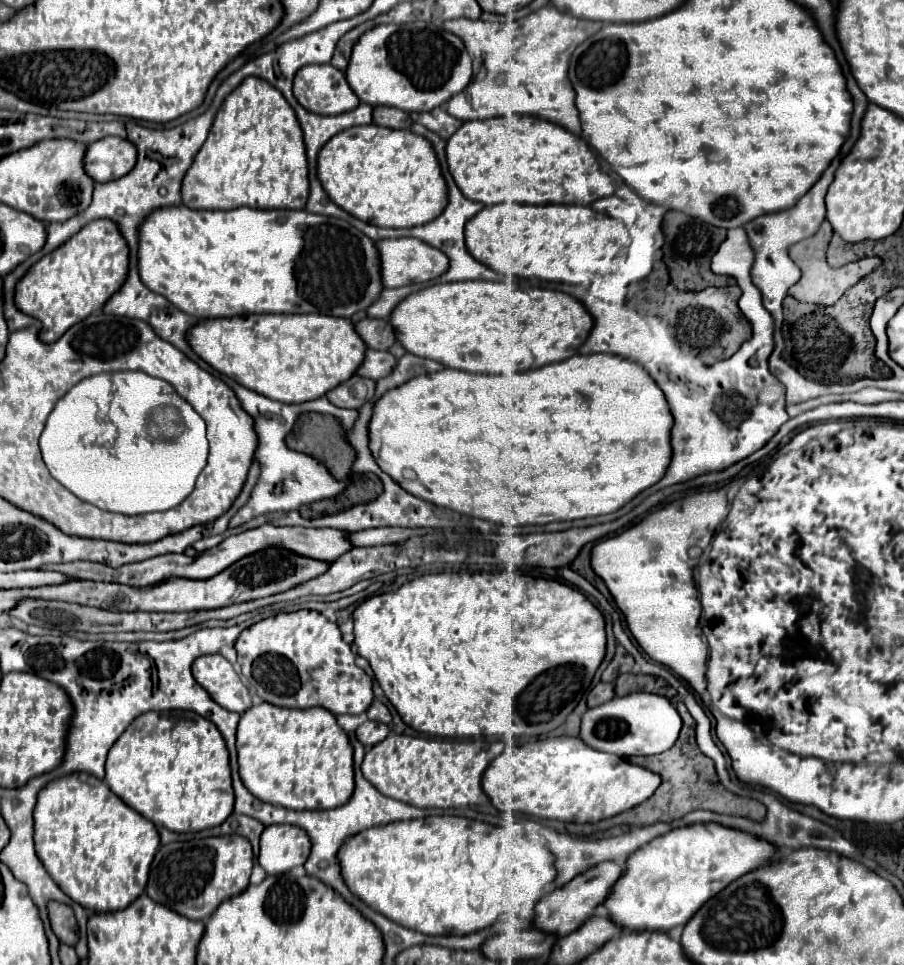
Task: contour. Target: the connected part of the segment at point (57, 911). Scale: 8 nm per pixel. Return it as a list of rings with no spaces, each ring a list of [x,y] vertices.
[[[51,901],[49,903],[49,919],[55,935],[61,943],[75,947],[77,945],[77,919],[73,915],[73,909],[69,905]]]

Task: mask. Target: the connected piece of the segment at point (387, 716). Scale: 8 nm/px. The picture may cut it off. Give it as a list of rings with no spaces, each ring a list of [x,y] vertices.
[[[373,701],[371,703],[371,707],[367,709],[367,717],[371,719],[371,721],[379,721],[379,723],[391,723],[391,713],[389,713],[389,709],[381,703],[381,701]]]

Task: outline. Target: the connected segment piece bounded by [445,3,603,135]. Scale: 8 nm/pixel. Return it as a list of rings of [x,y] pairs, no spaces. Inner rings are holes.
[[[551,3],[541,7],[539,11],[515,19],[515,21],[505,21],[505,23],[489,23],[489,21],[471,21],[471,19],[453,19],[445,23],[447,31],[459,35],[469,53],[481,55],[483,57],[483,71],[481,75],[463,89],[463,93],[457,93],[451,97],[447,103],[447,111],[461,119],[461,121],[471,121],[471,119],[491,119],[491,117],[503,117],[503,115],[513,115],[513,113],[527,113],[535,117],[543,117],[547,121],[555,121],[561,127],[569,129],[571,133],[581,135],[581,121],[579,121],[579,111],[575,107],[575,91],[573,85],[567,77],[569,69],[569,59],[571,53],[579,43],[583,43],[587,37],[597,33],[603,23],[601,21],[591,21],[591,19],[579,19],[569,13],[563,13],[555,9]]]

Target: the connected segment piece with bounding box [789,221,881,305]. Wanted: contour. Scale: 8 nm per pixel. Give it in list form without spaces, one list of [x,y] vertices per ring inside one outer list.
[[[825,221],[821,225],[821,229],[805,239],[805,241],[799,241],[795,243],[791,249],[789,249],[789,257],[795,261],[795,265],[801,269],[801,279],[789,289],[791,297],[795,297],[797,301],[801,303],[813,303],[813,305],[833,305],[839,301],[839,297],[849,289],[853,287],[857,281],[861,281],[865,275],[869,275],[871,271],[875,271],[879,265],[881,265],[881,259],[879,257],[867,257],[867,259],[861,259],[861,263],[849,263],[845,267],[839,267],[839,269],[833,269],[827,265],[825,261],[825,251],[827,251],[827,245],[833,237],[833,229],[829,225],[829,221]]]

